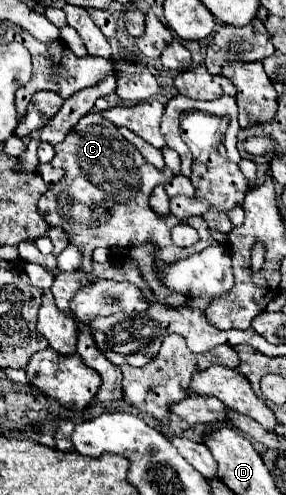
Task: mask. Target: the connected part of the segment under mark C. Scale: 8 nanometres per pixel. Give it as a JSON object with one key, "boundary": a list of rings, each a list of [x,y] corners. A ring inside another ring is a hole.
{"boundary":[[[100,113],[84,115],[66,135],[66,139],[54,147],[54,151],[56,153],[50,165],[62,167],[66,171],[66,177],[42,195],[42,199],[38,201],[38,213],[50,227],[62,227],[62,231],[66,231],[70,239],[70,245],[82,249],[82,263],[78,265],[78,271],[86,271],[86,275],[90,275],[90,255],[96,247],[134,247],[152,241],[158,245],[158,259],[186,259],[210,245],[218,245],[210,237],[208,225],[202,217],[186,219],[186,223],[198,231],[198,243],[184,249],[172,241],[170,231],[180,223],[180,219],[176,219],[174,215],[156,215],[148,205],[148,197],[156,185],[168,183],[174,173],[168,167],[160,171],[150,165],[140,155],[140,151],[120,135],[116,125],[104,119]]]}

